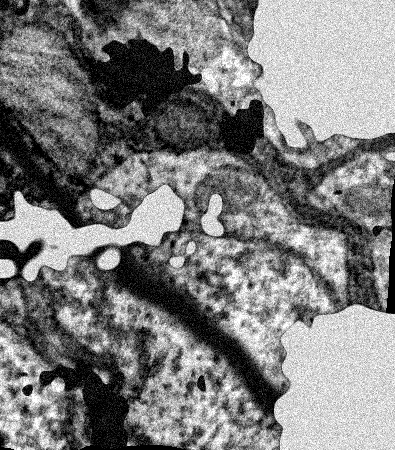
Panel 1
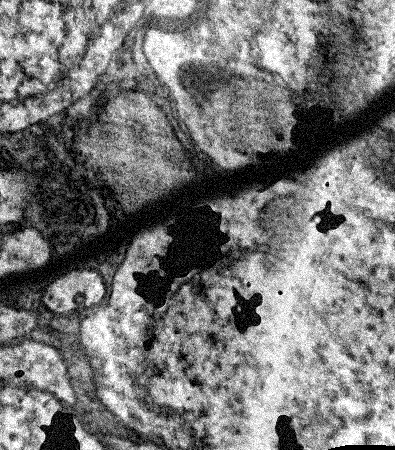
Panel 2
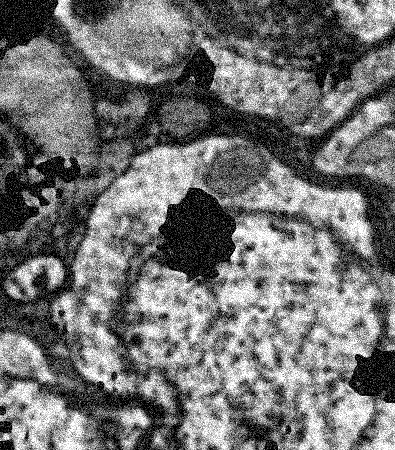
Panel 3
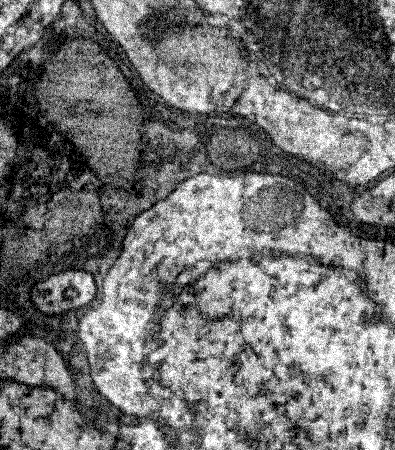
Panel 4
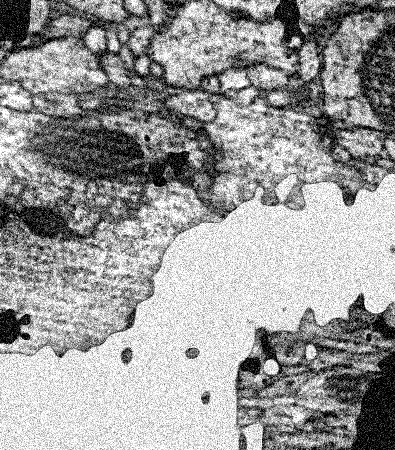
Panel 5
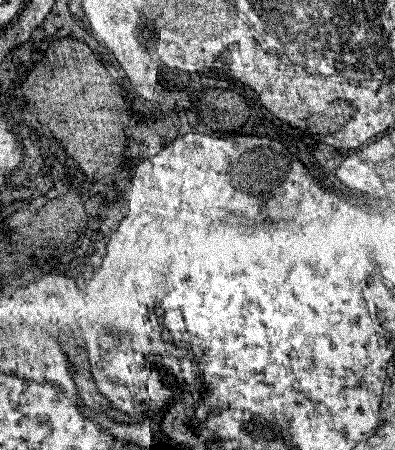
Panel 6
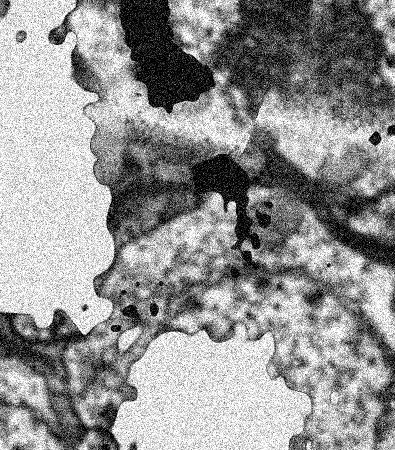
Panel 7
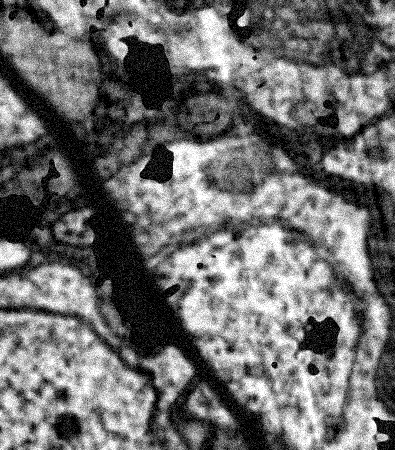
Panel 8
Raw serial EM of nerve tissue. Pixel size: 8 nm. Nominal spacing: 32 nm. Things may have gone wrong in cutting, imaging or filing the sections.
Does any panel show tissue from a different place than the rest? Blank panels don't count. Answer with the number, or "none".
5

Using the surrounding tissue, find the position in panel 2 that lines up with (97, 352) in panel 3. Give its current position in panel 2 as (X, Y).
(123, 380)

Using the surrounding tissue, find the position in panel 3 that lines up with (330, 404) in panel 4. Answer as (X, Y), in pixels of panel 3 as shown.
(312, 359)

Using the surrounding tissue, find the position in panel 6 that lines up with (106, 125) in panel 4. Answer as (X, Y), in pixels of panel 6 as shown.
(94, 128)

